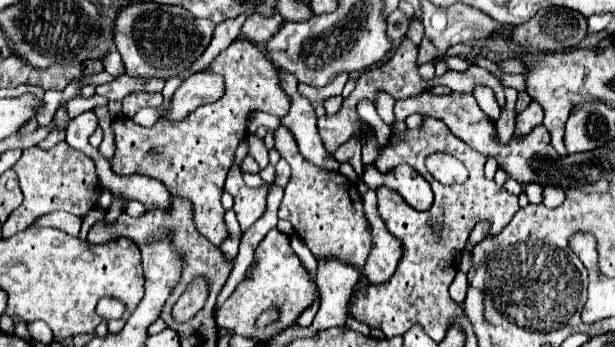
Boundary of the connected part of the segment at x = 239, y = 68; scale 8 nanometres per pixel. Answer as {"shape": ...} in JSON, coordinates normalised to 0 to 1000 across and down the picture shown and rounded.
{"shape":[[[380,118],[335,193],[335,205],[361,216],[367,262],[351,297],[315,314],[302,343],[283,360],[276,360],[276,349],[257,349],[247,366],[218,360],[205,337],[185,343],[189,441],[182,452],[182,493],[192,504],[231,499],[260,516],[280,562],[309,573],[315,585],[322,666],[348,706],[358,706],[367,689],[358,562],[364,550],[367,499],[380,470],[380,441],[403,383],[403,331],[410,320],[439,314],[442,331],[459,340],[468,326],[475,291],[455,251],[446,187],[439,187],[426,147],[403,118]]]}

